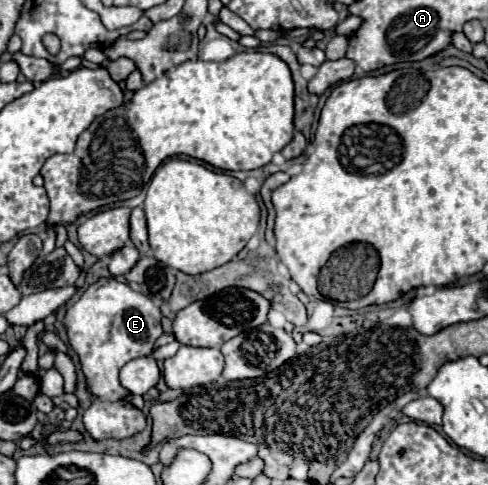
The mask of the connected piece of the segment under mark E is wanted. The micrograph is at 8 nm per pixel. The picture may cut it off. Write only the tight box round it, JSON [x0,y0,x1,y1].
[65,278,163,438]

